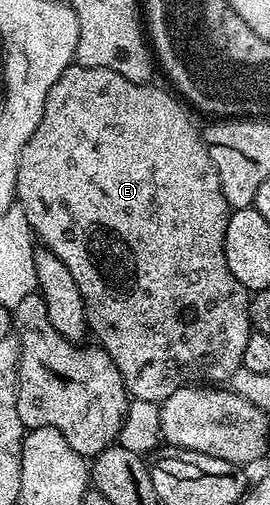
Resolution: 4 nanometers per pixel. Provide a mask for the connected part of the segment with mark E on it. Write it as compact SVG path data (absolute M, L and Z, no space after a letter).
M79 64L68 66L50 88L50 96L46 96L42 124L34 128L34 136L30 136L22 148L16 181L16 202L26 212L33 235L39 241L41 238L44 241L41 243L58 256L58 260L66 264L70 276L74 276L74 284L78 284L78 292L82 292L89 331L94 338L96 334L95 341L100 349L110 356L110 360L114 360L118 372L124 377L124 387L129 395L135 400L156 403L163 402L170 392L183 386L227 383L233 372L242 366L246 340L250 340L254 332L248 311L250 291L234 280L234 272L230 272L226 264L224 241L230 207L226 196L222 196L222 184L218 184L214 160L210 160L201 131L198 126L196 130L188 115L189 107L175 93L169 93L159 90L156 84L126 80L126 76L118 76L118 72L110 72L108 68L90 68Z

